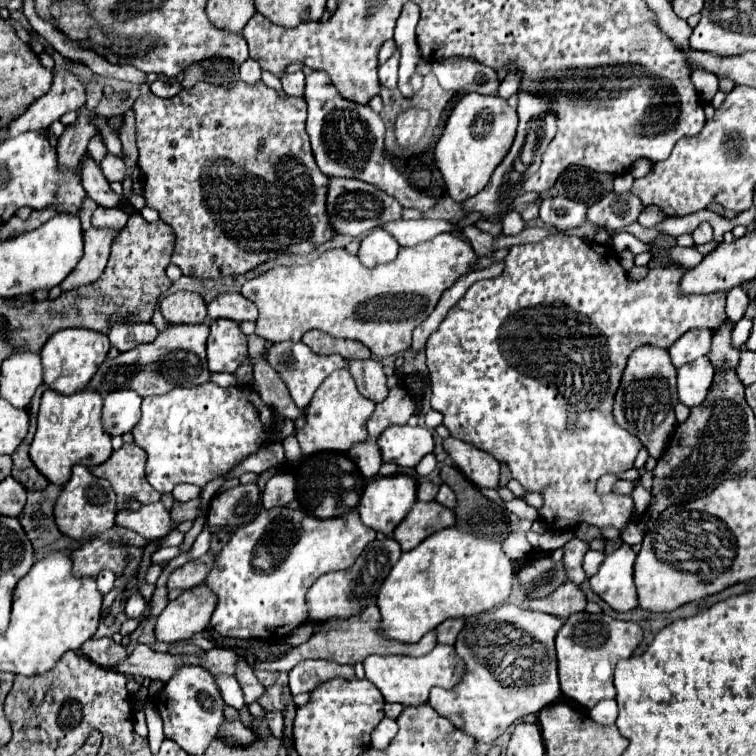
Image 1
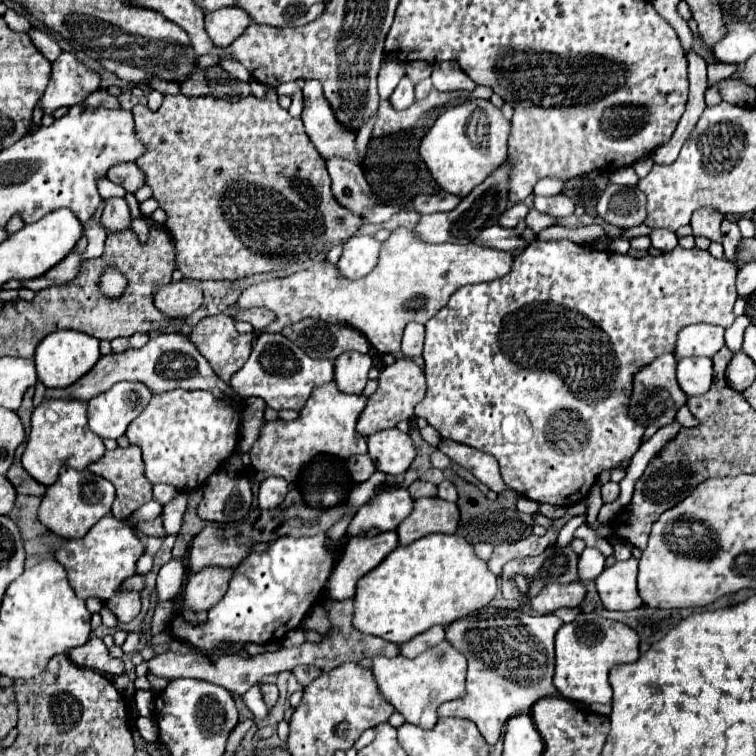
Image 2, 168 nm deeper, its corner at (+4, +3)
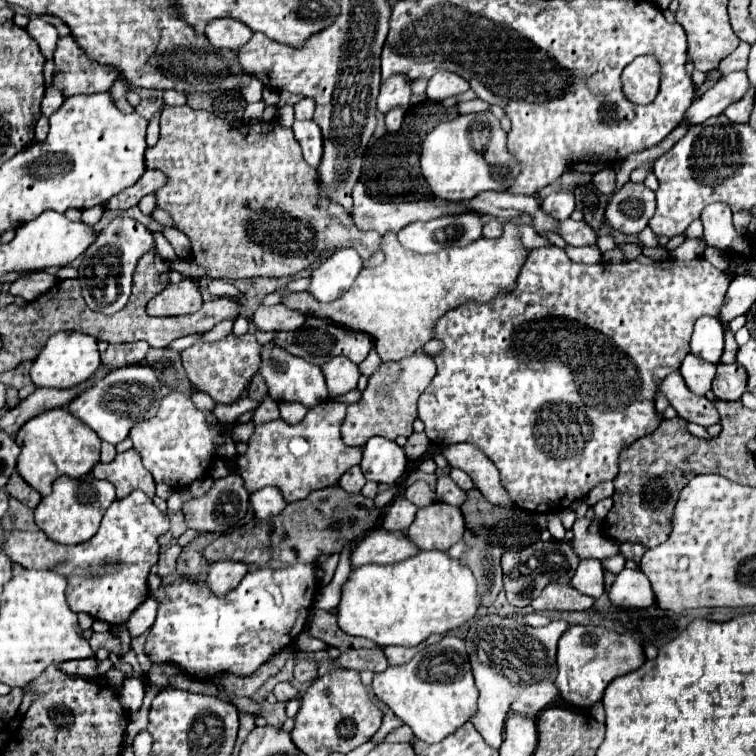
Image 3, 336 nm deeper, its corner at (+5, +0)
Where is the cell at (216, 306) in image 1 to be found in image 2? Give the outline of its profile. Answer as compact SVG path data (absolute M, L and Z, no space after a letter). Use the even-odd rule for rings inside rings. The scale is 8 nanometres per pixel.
M237 305L231 307L231 317L235 321L251 323L255 329L263 329L275 319L275 315L269 309L257 309L257 307L255 309L239 309Z

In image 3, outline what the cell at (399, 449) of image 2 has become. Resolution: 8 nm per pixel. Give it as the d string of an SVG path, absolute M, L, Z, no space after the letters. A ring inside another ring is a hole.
M374 436L362 448L360 468L366 480L378 484L394 484L406 472L406 466L408 460L404 456L404 450L388 438Z

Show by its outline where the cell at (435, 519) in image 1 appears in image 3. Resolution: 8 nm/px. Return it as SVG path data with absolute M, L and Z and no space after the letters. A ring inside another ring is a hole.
M434 502L420 508L408 536L420 550L448 550L464 536L464 516L460 508L446 502Z

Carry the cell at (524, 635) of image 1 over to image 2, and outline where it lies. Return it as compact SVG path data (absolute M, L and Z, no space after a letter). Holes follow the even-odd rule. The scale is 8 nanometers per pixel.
M485 607L445 629L447 641L467 657L467 693L455 701L439 705L439 717L463 717L477 725L487 743L497 743L507 719L529 713L541 697L553 695L555 649L553 637L563 621L557 615L527 615Z

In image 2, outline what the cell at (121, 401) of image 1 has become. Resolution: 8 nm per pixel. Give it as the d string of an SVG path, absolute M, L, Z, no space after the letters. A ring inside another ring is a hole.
M115 383L89 401L89 429L103 439L119 439L149 399L151 391L141 383Z

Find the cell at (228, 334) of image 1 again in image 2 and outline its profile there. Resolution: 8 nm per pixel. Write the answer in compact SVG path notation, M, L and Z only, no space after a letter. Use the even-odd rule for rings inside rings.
M219 313L193 325L191 341L209 361L213 371L227 383L249 359L253 333L239 333L235 321L227 313Z

